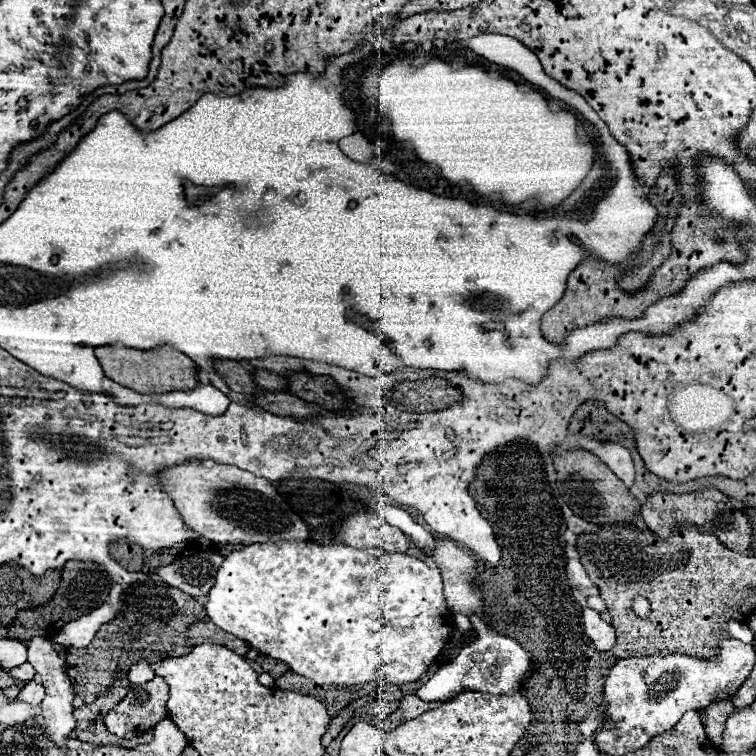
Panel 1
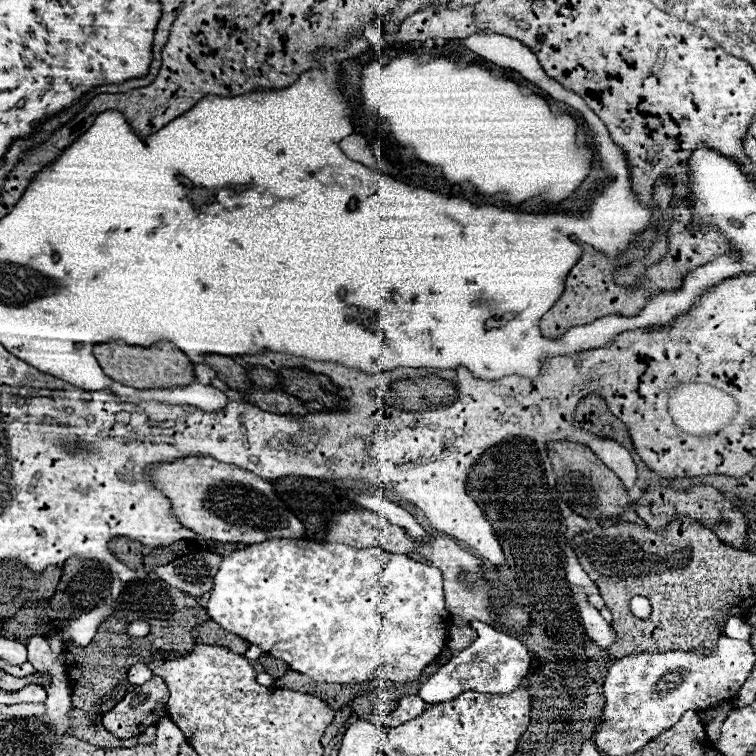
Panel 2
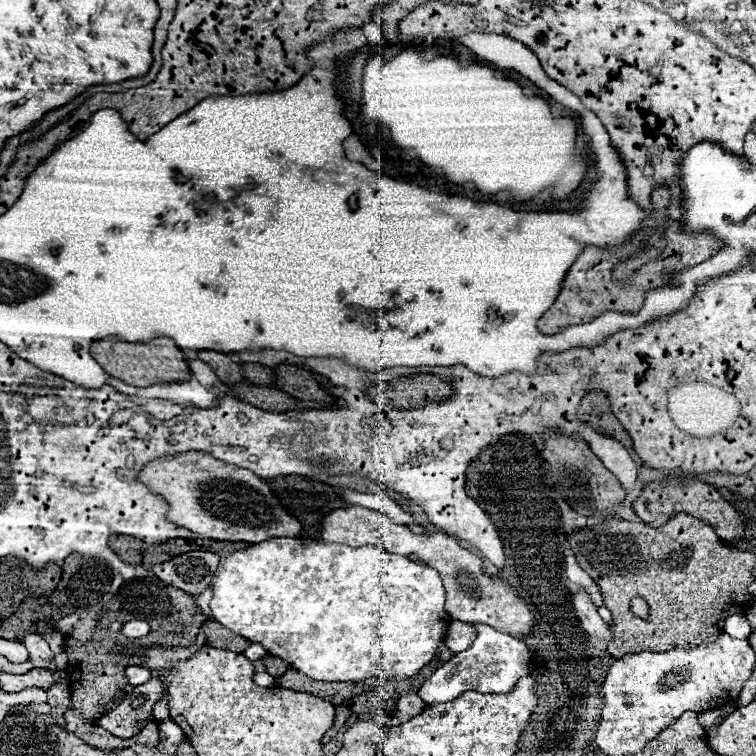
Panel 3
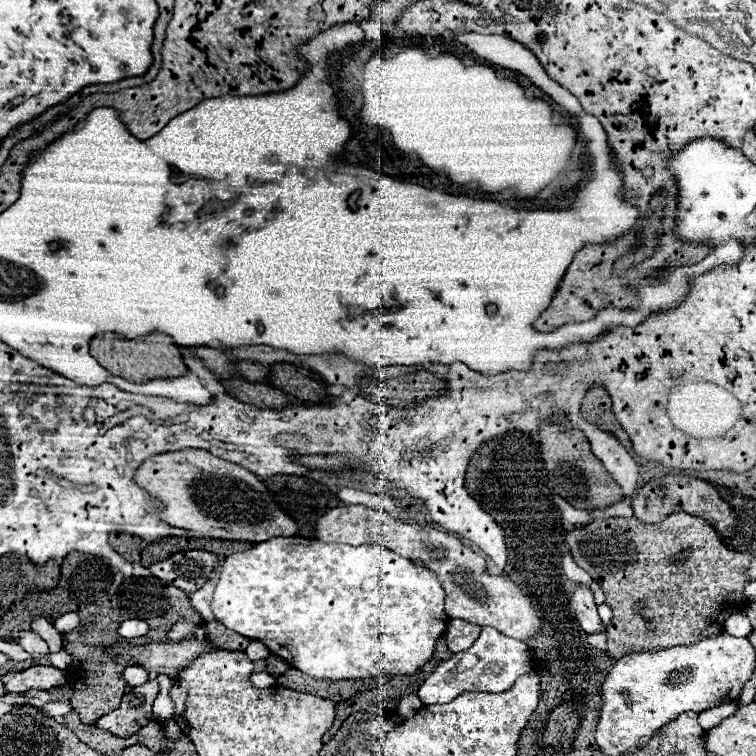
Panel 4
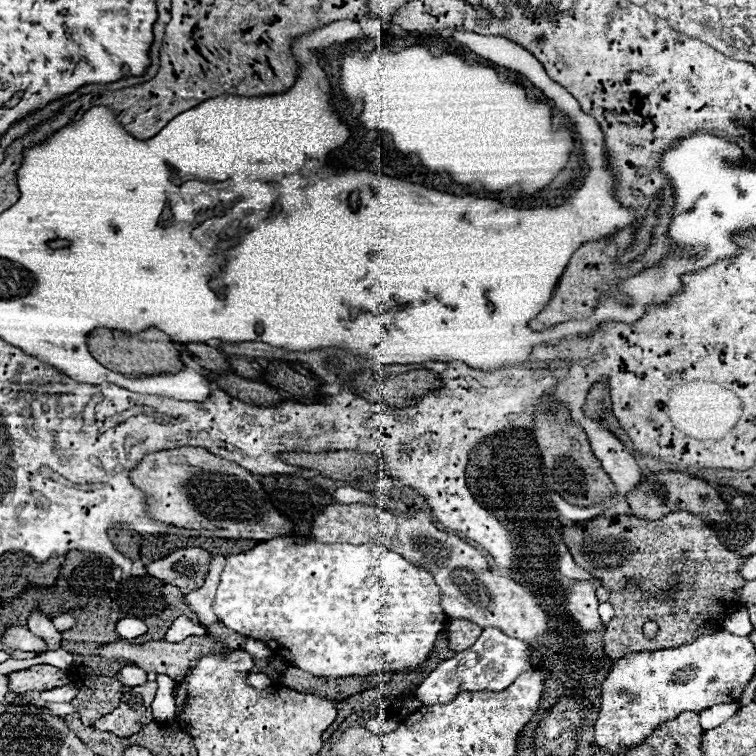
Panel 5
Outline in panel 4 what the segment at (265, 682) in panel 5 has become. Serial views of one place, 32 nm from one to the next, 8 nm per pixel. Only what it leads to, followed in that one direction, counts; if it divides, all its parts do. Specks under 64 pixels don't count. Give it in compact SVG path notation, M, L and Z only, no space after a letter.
M254 672L252 674L252 684L258 686L258 688L268 688L268 686L274 686L276 678L270 676L268 672Z

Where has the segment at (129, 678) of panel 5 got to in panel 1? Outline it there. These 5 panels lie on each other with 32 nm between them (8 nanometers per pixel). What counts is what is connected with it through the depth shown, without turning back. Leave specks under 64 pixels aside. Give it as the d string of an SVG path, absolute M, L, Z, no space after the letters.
M138 660L138 662L132 664L130 670L128 670L128 678L130 678L132 684L146 684L146 682L150 682L154 676L156 676L156 674L154 674L150 662L146 662L146 660Z

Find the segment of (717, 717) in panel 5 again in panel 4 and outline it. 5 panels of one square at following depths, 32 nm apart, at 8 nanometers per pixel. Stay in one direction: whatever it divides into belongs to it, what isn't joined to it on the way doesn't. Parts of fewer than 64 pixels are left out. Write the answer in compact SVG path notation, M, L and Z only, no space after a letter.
M730 702L730 704L722 704L722 706L714 706L714 708L710 708L710 710L704 710L704 712L698 714L700 726L702 726L704 730L710 730L710 728L718 726L724 718L728 718L730 714L734 714L736 708L738 708L738 706L736 706L734 702Z

